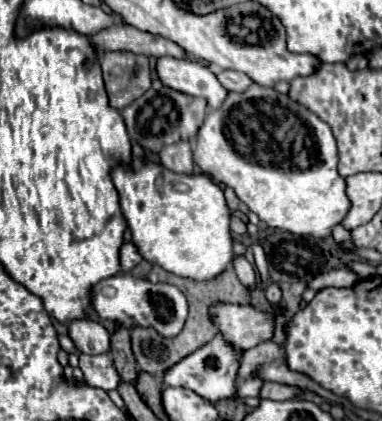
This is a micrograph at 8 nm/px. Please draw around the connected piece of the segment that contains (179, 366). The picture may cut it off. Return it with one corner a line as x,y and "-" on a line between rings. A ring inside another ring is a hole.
216,335
210,343
206,343
204,347
196,349
194,353
186,355
182,361
178,361
170,369
166,369
162,375
162,381
166,385
172,385
172,387
186,387
204,399
218,403
222,399
230,399
236,393
234,373
238,369
238,357
240,355
242,355
242,351
230,349
230,345
222,345
222,337

